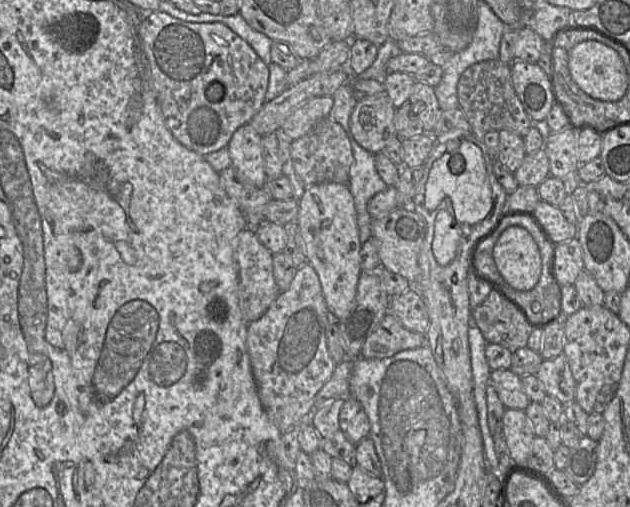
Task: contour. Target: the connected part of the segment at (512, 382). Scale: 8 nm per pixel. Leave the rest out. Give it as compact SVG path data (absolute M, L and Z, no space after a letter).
M510 369L491 371L490 385L506 409L525 410L531 402L523 389L521 377Z

